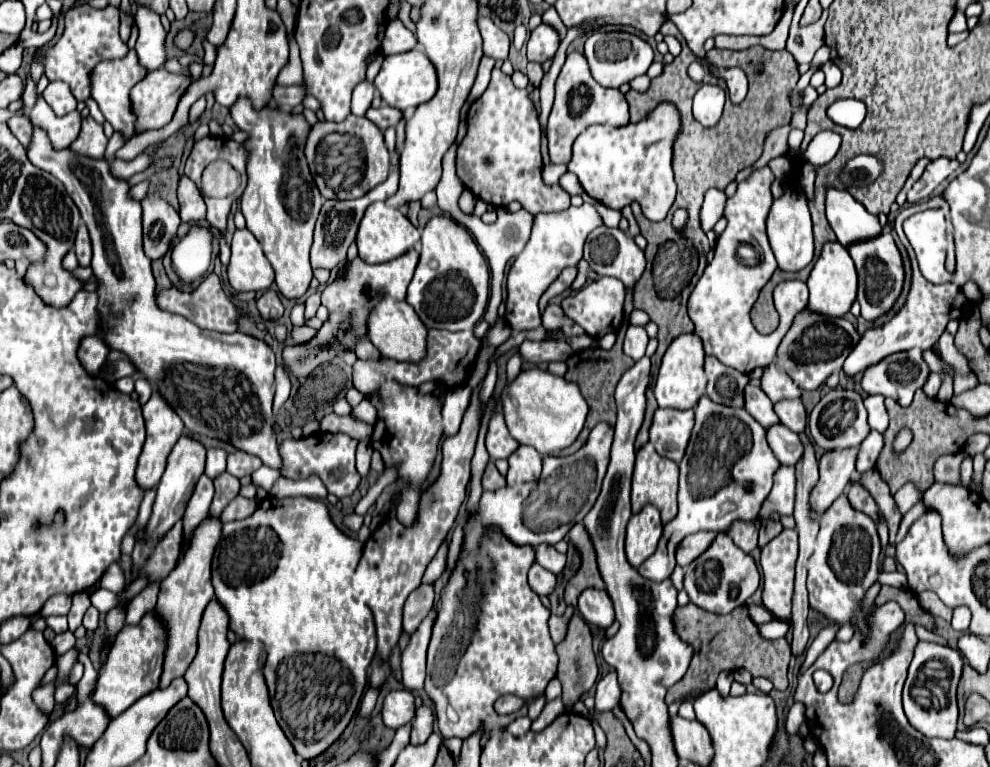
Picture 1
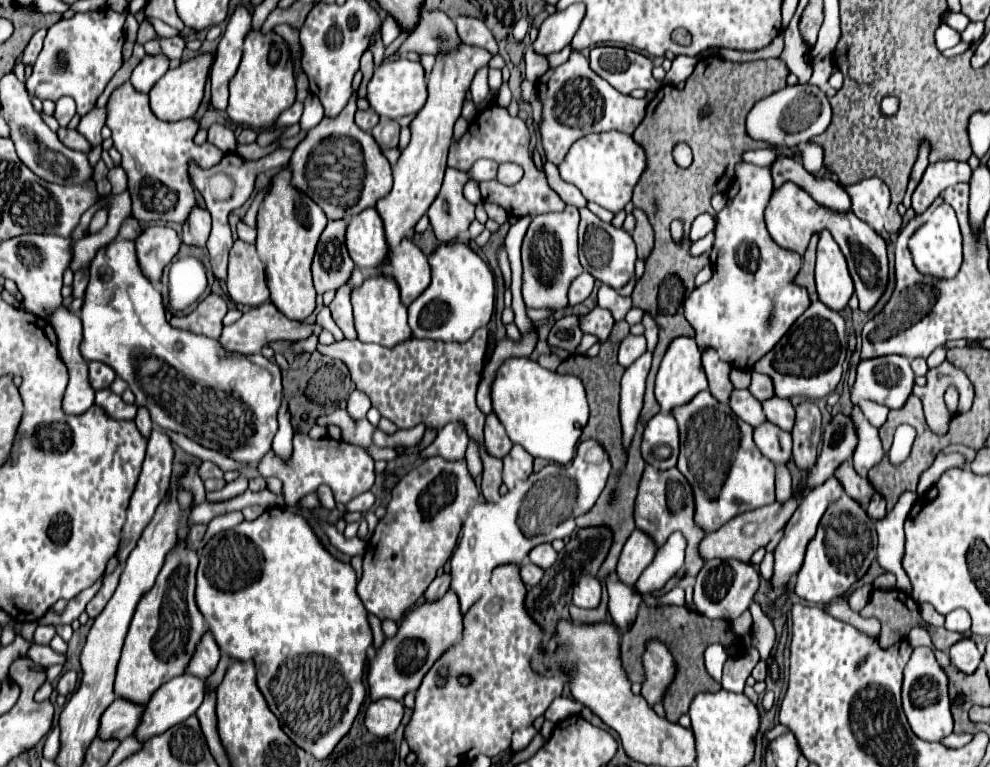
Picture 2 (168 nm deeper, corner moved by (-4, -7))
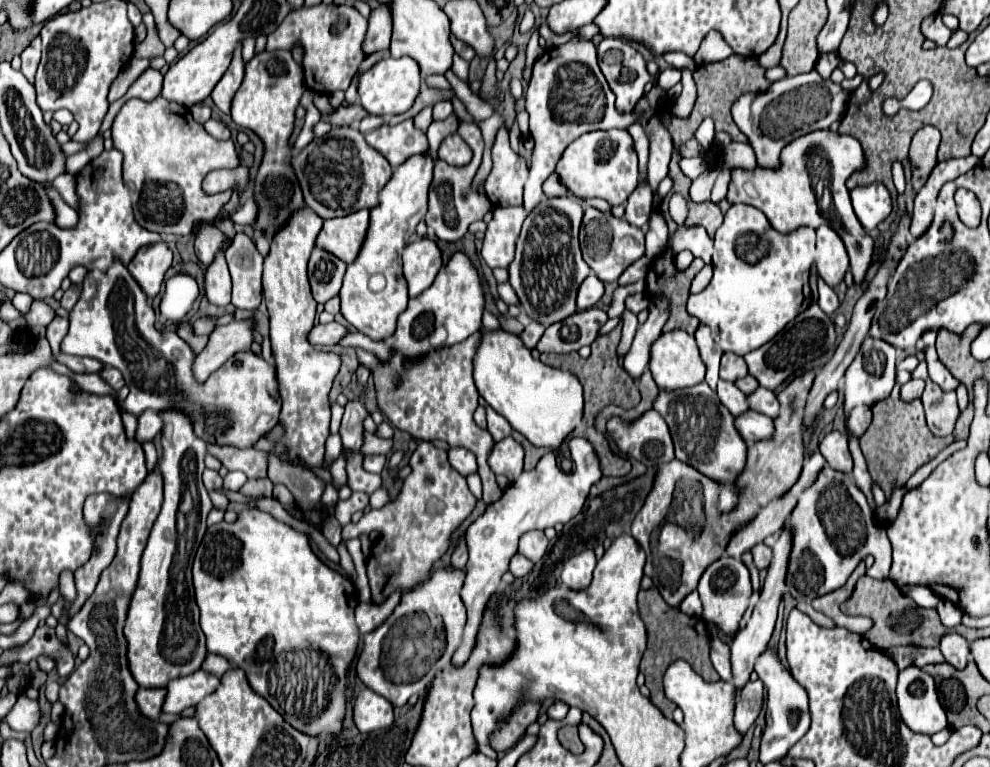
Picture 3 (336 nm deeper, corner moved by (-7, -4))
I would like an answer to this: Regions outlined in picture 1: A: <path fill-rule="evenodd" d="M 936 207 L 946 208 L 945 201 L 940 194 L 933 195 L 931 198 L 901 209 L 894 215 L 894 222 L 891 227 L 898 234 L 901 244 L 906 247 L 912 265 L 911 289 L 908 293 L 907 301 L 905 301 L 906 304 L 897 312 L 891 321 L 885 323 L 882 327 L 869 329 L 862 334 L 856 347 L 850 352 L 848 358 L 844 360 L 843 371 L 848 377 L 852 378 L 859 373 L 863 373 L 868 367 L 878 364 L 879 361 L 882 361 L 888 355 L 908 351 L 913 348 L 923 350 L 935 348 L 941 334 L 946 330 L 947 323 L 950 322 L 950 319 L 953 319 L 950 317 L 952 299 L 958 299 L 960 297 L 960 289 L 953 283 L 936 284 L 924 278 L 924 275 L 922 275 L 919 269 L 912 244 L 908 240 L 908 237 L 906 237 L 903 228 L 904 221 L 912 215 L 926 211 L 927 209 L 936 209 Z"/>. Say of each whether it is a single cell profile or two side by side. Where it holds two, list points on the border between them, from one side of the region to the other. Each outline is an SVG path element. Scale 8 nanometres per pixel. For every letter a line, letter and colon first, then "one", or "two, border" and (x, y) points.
A: one

